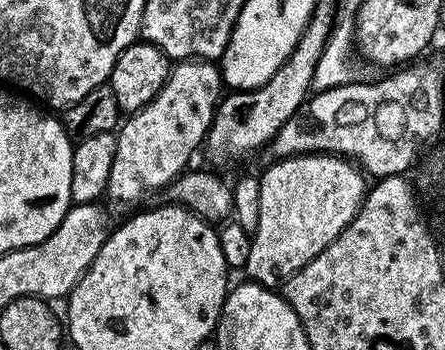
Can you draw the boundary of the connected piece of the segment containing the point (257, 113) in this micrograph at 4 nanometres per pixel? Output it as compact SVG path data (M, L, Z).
M328 21L316 22L302 32L291 56L281 65L279 72L267 80L267 84L254 90L226 93L218 101L213 123L209 126L209 133L203 143L204 153L209 153L211 161L225 162L232 154L245 154L260 146L268 147L279 128L283 128L283 124L287 124L287 120L291 120L291 116L295 116L295 112L305 105L331 27Z

